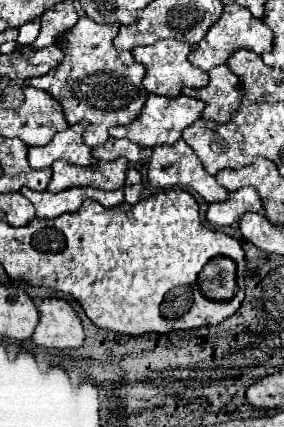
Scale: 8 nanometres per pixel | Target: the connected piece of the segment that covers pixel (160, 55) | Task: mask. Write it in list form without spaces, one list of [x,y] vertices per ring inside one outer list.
[[[159,40],[159,42],[151,44],[151,46],[133,48],[131,54],[133,54],[135,62],[143,64],[145,70],[147,70],[147,74],[143,78],[145,90],[151,92],[151,94],[161,94],[161,96],[179,96],[183,86],[189,86],[189,88],[207,86],[207,82],[209,82],[207,72],[191,66],[191,62],[187,60],[189,52],[191,52],[191,44],[179,42],[179,40]]]

